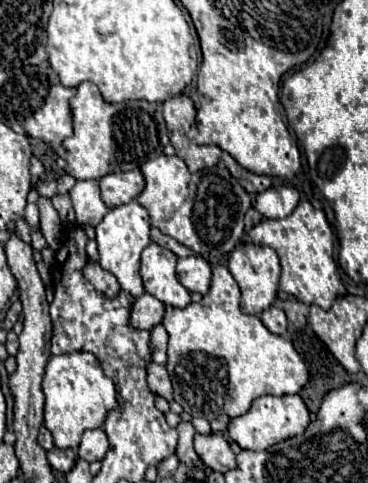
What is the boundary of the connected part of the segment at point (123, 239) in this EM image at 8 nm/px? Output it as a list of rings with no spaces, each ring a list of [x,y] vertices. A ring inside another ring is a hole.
[[[131,200],[129,204],[111,208],[105,214],[105,218],[99,222],[95,232],[97,232],[101,268],[111,272],[119,280],[121,290],[129,292],[135,298],[141,296],[145,290],[143,290],[143,282],[139,276],[139,258],[141,258],[143,248],[147,248],[151,244],[151,234],[149,234],[151,224],[149,224],[147,210],[137,200]]]

